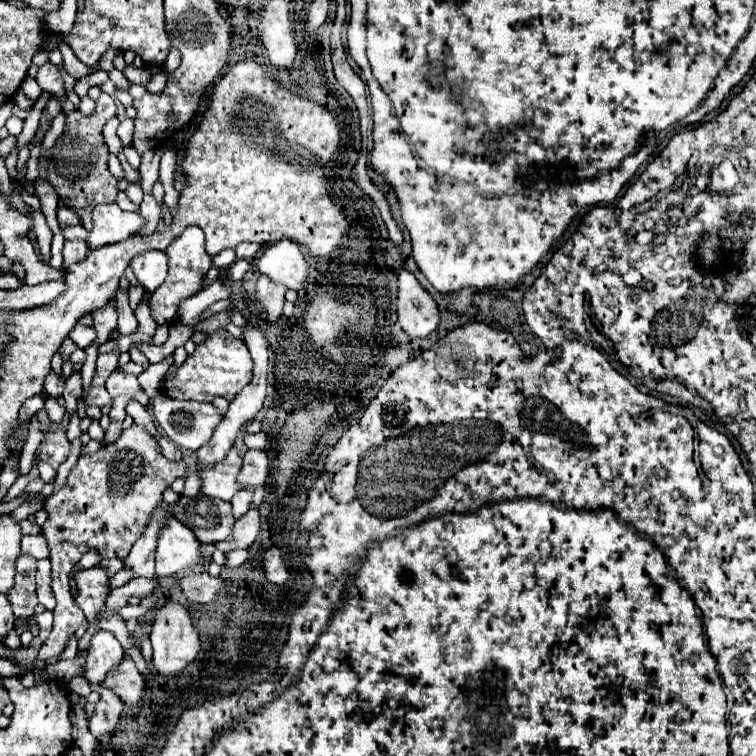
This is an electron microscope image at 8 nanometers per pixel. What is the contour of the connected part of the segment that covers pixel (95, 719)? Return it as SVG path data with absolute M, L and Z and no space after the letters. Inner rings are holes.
M99 690L99 694L101 694L101 700L95 706L95 714L89 720L89 730L95 738L113 734L115 724L121 716L121 710L123 710L123 704L121 704L121 700L117 698L115 692Z

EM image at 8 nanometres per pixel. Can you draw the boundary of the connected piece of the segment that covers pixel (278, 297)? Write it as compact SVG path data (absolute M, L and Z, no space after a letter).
M259 276L257 280L257 298L263 304L267 312L267 320L275 322L283 314L283 304L285 304L285 286L279 286L277 282L269 282L269 278Z

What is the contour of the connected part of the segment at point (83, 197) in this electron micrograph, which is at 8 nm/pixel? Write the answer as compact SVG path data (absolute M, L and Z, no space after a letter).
M101 94L97 98L97 110L91 118L75 116L75 112L67 114L65 132L57 138L51 154L49 154L49 182L55 186L57 194L67 200L69 208L77 210L83 220L83 226L91 230L91 208L99 204L113 204L117 198L117 178L107 168L107 144L101 136L105 122L117 114L117 104L109 94Z

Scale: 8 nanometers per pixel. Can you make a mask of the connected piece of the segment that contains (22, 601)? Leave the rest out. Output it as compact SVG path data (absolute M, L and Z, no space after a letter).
M21 554L17 558L17 574L15 584L7 592L7 598L13 606L13 614L17 618L31 618L33 608L37 606L37 594L35 594L35 570L37 560L31 556Z

